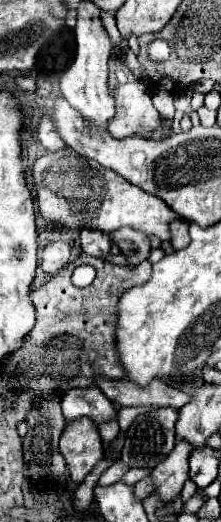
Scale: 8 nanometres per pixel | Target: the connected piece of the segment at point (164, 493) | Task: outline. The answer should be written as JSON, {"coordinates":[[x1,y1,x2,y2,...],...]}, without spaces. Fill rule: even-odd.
{"coordinates":[[177,441,171,455,151,471,149,475,153,481,151,493,157,495,161,501,173,503,173,499,181,493,183,483,187,481,187,455,191,449,193,449,191,445]]}

